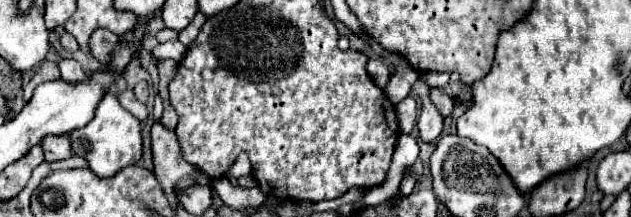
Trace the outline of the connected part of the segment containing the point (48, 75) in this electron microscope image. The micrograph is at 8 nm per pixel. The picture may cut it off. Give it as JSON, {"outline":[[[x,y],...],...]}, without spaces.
{"outline":[[[43,61],[43,63],[35,69],[35,75],[31,77],[31,81],[29,81],[29,83],[27,83],[27,87],[25,87],[25,101],[29,101],[29,99],[31,99],[31,93],[33,93],[33,89],[35,89],[39,83],[55,81],[55,79],[59,79],[59,77],[61,77],[61,73],[59,73],[57,63]]]}

